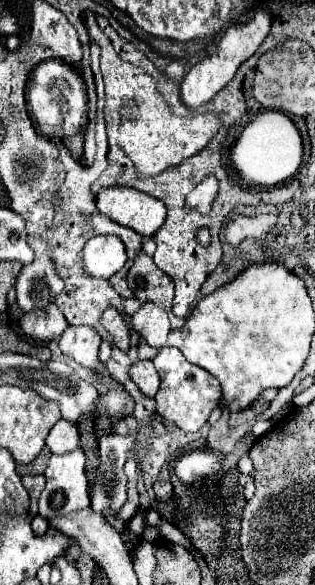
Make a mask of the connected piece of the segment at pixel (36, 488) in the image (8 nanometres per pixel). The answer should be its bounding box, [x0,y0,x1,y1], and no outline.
[22,475,44,517]

